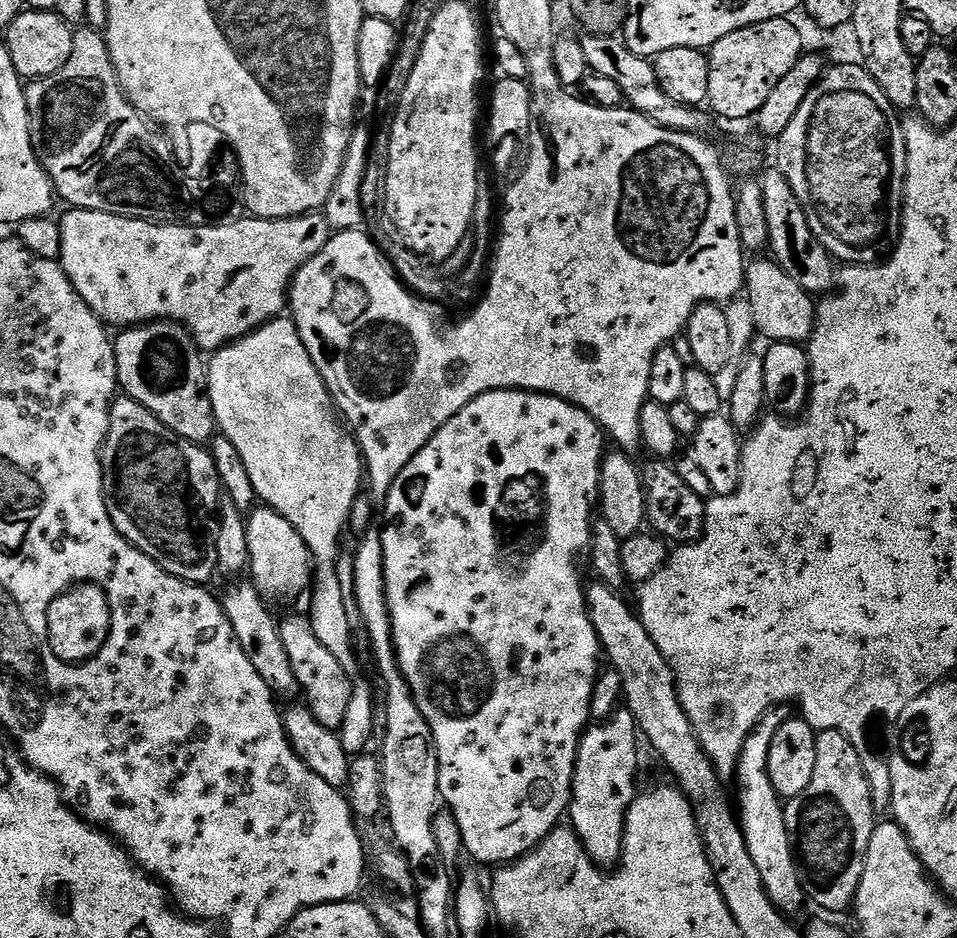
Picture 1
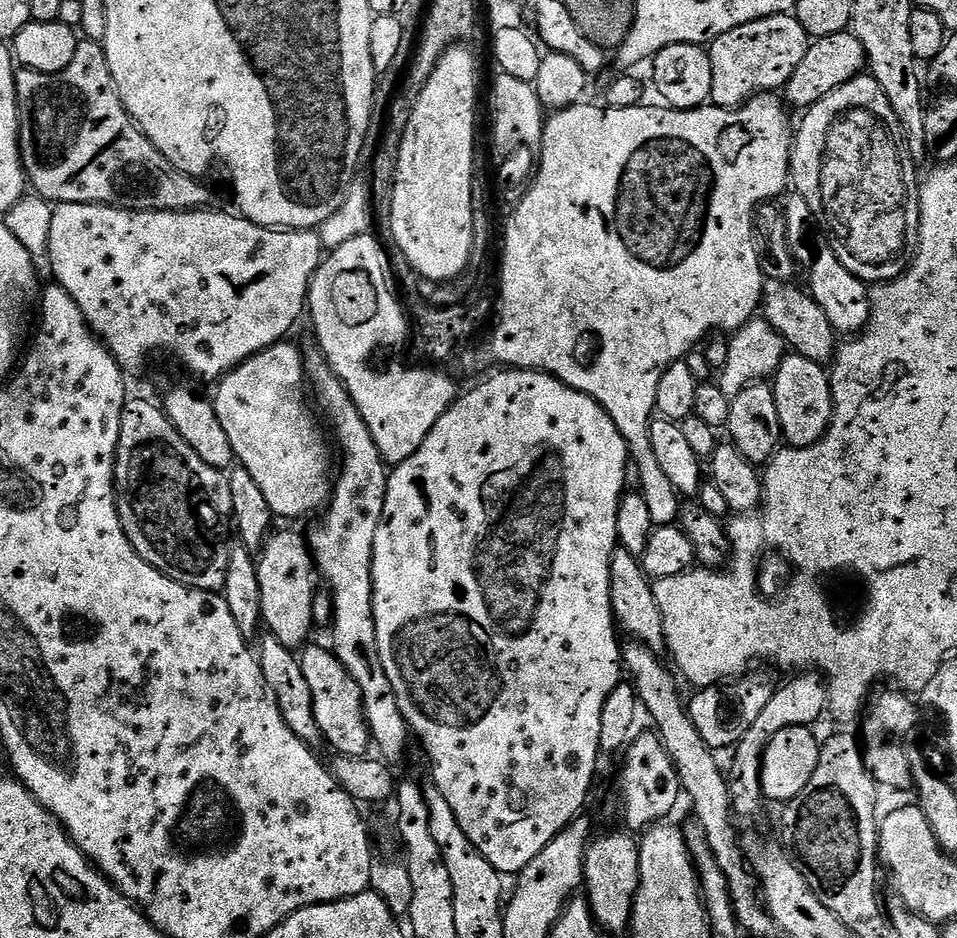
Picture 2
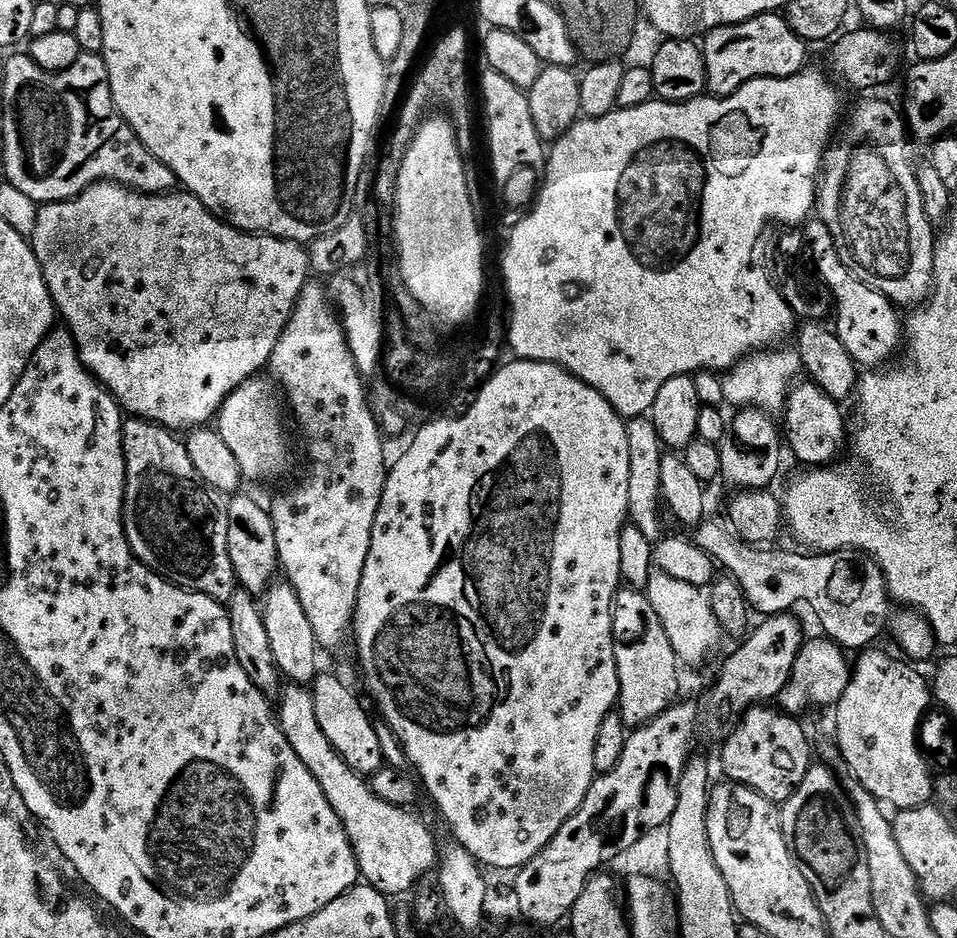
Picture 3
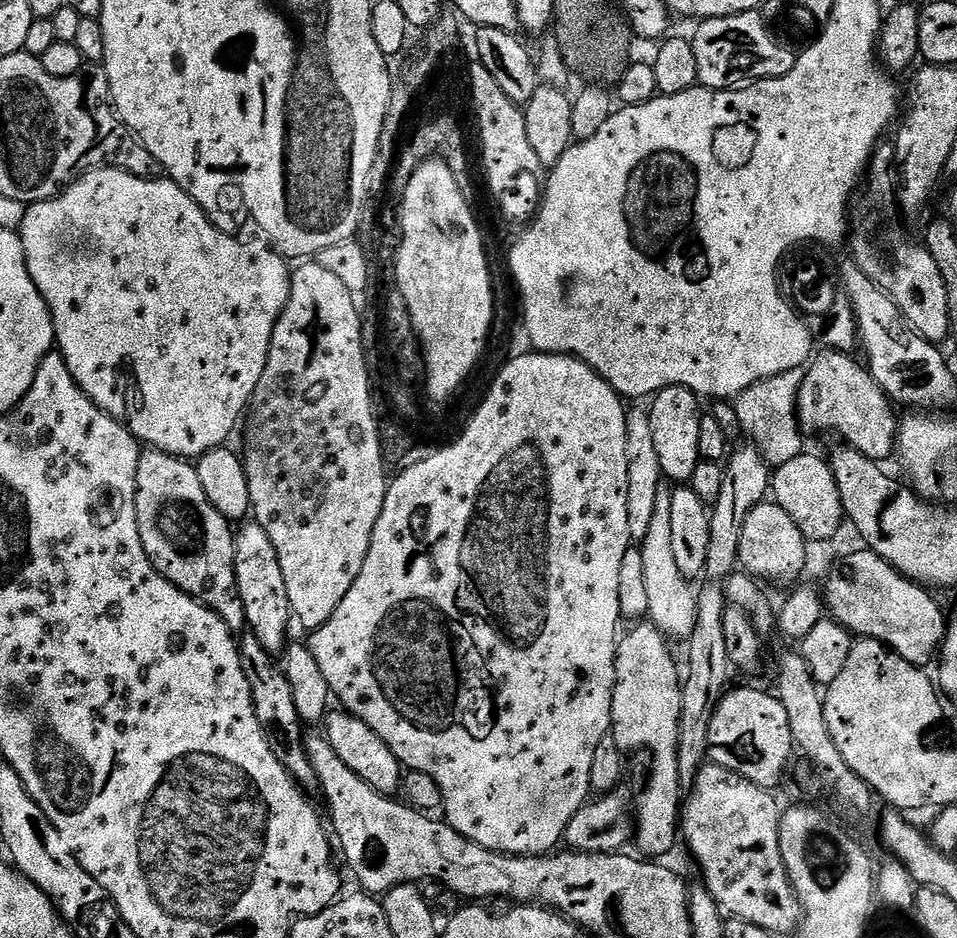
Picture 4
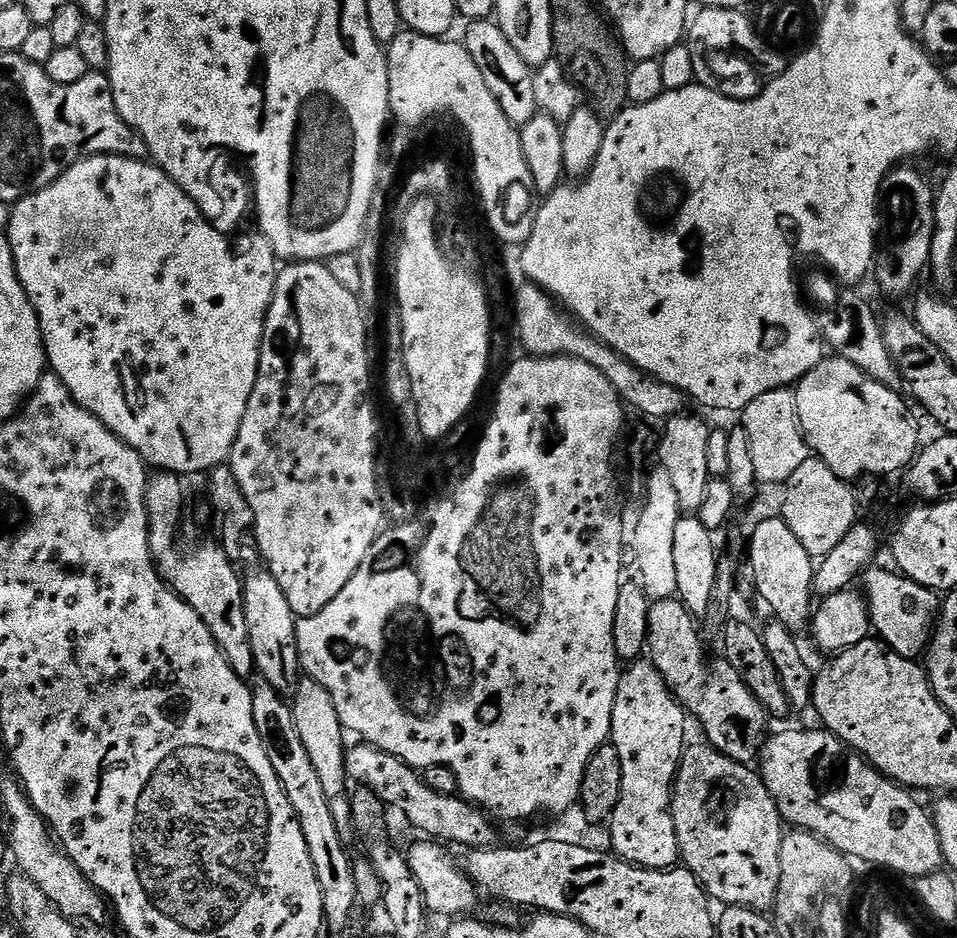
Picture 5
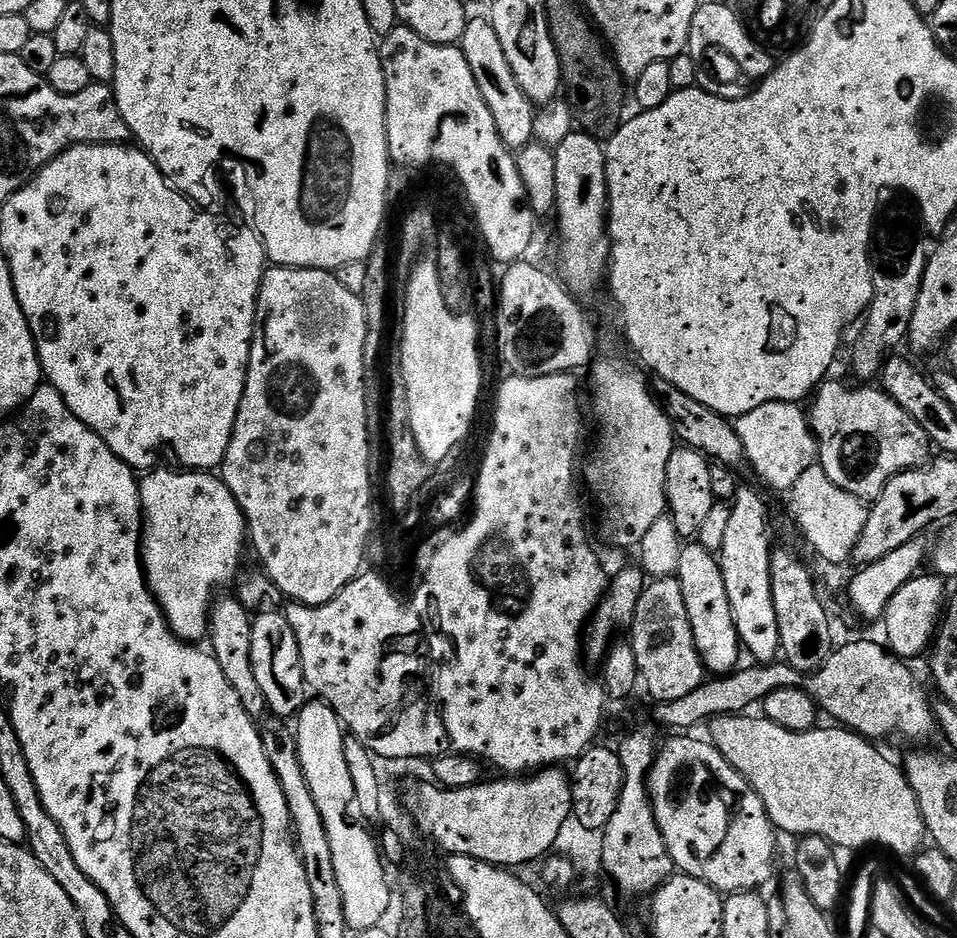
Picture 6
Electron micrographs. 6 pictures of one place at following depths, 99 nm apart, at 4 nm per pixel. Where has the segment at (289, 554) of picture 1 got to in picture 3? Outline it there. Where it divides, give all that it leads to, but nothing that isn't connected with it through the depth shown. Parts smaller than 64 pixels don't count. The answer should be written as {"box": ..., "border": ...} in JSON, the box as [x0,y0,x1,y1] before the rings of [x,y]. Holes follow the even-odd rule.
{"box":[260,580,320,685],"border":[[[286,580],[273,581],[271,587],[264,593],[260,607],[266,624],[266,634],[269,635],[270,648],[274,654],[274,662],[279,668],[281,677],[293,684],[311,685],[318,675],[316,654],[319,654],[320,647],[313,626],[292,584]]]}

